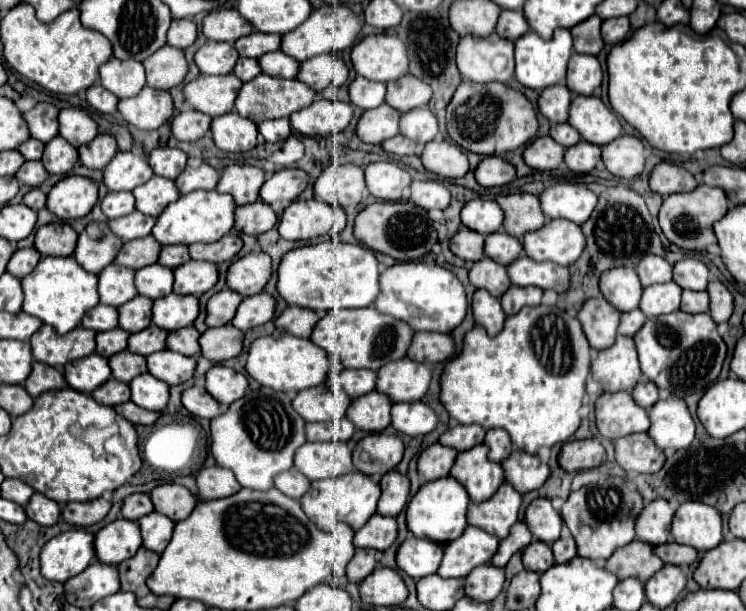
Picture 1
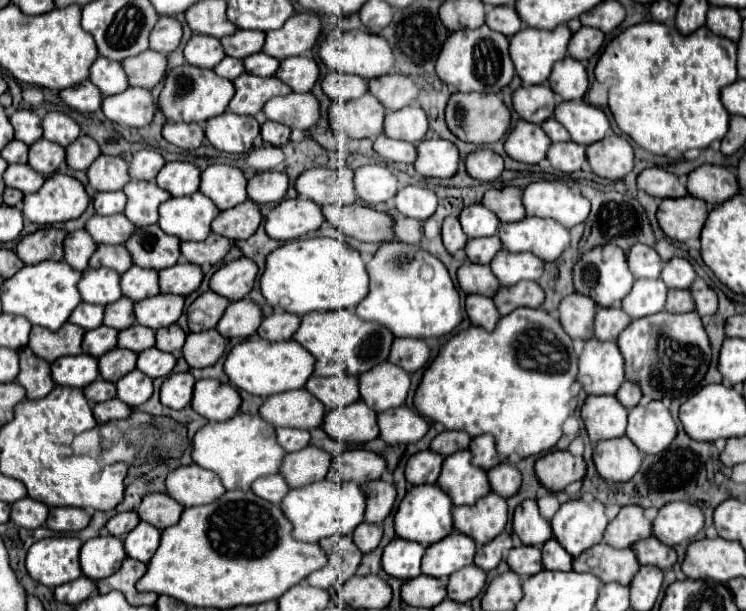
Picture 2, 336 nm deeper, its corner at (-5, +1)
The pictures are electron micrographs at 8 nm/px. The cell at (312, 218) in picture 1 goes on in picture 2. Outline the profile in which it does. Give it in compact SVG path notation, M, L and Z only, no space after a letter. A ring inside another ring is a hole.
M282 200L276 208L270 210L264 222L264 230L270 238L288 242L300 238L312 230L318 230L324 222L322 210L312 200Z

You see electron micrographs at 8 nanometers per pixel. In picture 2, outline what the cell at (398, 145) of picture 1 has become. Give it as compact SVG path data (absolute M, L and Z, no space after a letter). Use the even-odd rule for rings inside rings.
M380 134L374 140L374 152L384 158L386 162L404 162L404 164L412 164L416 160L416 146L410 142L402 142L402 140L394 140L388 138L384 134Z

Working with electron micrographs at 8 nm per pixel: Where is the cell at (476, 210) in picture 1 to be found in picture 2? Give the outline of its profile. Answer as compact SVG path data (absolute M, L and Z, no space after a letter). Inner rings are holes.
M472 204L462 210L460 224L468 238L480 238L480 236L494 236L500 222L496 214L484 208L482 204Z

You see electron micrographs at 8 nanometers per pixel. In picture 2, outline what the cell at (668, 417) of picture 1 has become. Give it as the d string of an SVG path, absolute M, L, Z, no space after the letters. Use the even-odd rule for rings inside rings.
M652 400L646 406L638 404L628 412L626 436L642 454L658 454L676 438L676 424L670 410L660 400Z

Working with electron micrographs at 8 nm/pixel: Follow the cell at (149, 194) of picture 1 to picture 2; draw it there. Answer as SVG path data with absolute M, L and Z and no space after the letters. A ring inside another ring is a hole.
M132 180L130 184L126 184L124 194L128 196L124 214L134 226L148 226L158 222L158 206L170 198L170 194L158 188L156 182L140 180Z

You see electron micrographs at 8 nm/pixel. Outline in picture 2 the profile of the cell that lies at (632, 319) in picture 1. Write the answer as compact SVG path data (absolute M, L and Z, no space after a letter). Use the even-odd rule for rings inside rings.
M618 306L598 308L594 316L594 338L614 342L618 334L632 322L632 318Z

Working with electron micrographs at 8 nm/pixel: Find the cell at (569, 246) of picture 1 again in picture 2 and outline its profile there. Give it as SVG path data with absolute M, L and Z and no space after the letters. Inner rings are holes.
M530 218L500 224L498 238L510 252L532 252L544 262L554 262L570 244L570 232L552 218Z

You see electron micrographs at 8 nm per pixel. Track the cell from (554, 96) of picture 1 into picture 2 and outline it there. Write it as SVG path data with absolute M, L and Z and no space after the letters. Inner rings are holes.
M520 86L512 94L512 106L520 114L522 120L542 124L544 120L552 118L556 98L554 92L546 86Z

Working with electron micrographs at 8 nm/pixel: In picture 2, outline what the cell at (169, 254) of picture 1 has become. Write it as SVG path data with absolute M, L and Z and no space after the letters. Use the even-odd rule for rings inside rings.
M158 224L136 228L124 248L130 250L134 264L140 268L164 270L174 266L180 258L180 240L160 230Z

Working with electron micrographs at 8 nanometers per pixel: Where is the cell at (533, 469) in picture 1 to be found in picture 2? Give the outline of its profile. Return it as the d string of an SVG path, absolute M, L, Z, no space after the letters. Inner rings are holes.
M502 462L494 468L490 468L486 474L488 474L490 490L498 492L498 496L504 496L504 498L514 496L522 484L522 474L518 472L516 466L512 466L508 462Z

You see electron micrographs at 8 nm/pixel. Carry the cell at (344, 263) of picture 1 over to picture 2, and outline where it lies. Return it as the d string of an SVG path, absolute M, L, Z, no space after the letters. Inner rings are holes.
M334 238L292 240L268 254L260 292L274 310L282 308L298 316L314 310L352 310L368 294L368 274L360 254L344 242Z

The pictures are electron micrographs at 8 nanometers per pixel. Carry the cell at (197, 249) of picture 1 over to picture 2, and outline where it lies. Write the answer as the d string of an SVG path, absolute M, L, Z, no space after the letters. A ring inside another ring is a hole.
M210 234L206 240L202 242L182 242L180 244L180 254L184 260L198 264L198 266L212 266L216 262L220 262L226 252L228 252L228 238L218 236L218 234Z

